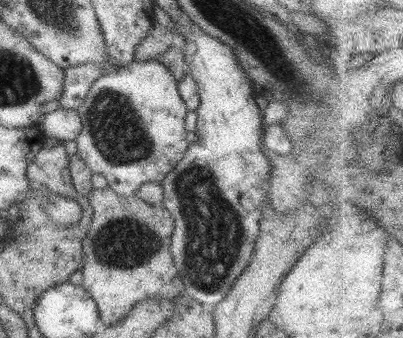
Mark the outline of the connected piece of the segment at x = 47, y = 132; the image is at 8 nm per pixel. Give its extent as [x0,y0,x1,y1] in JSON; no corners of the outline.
[37,107,81,143]

